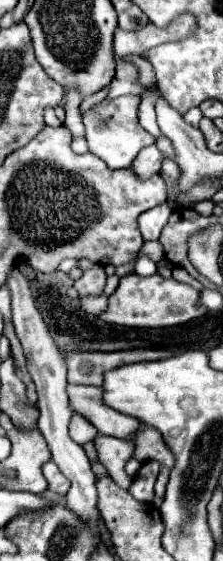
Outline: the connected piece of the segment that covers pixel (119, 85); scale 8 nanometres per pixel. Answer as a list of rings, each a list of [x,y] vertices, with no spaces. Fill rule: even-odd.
[[[116,57],[116,75],[110,83],[108,97],[120,97],[120,95],[144,95],[146,89],[138,83],[138,67],[124,57]]]

